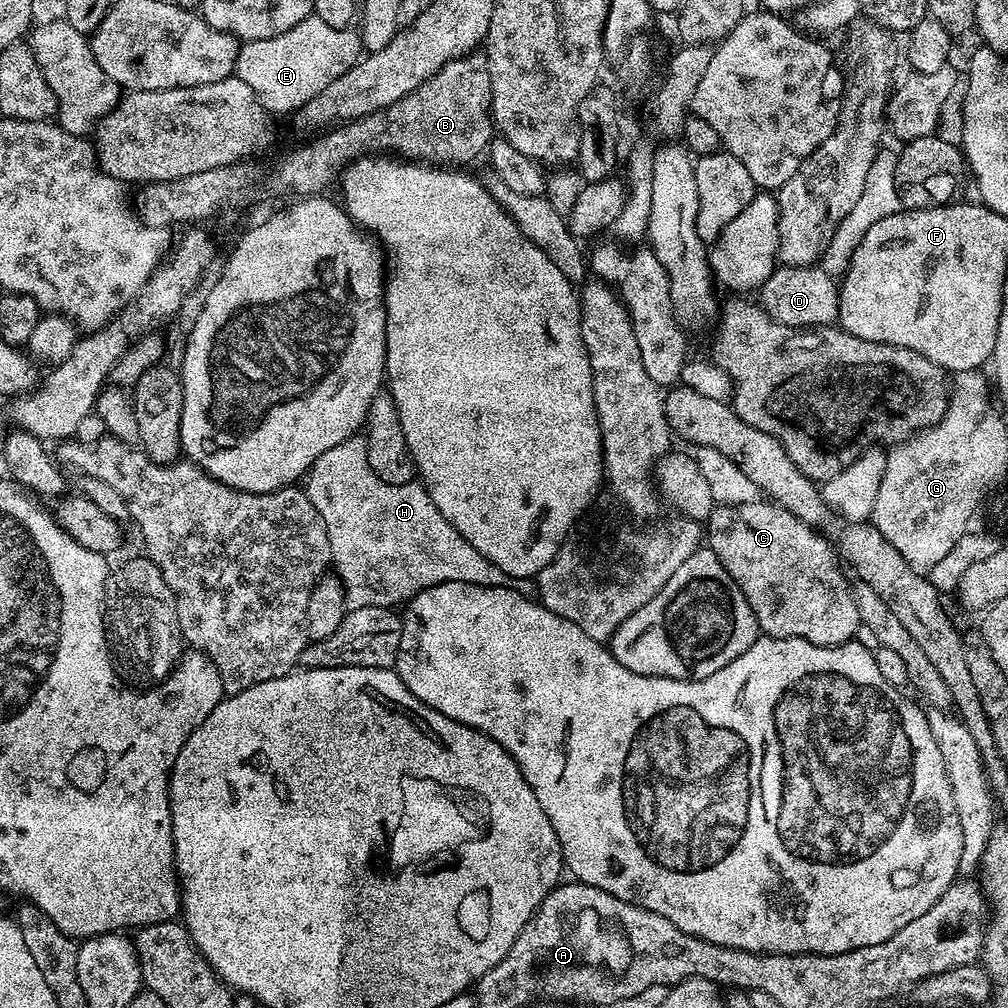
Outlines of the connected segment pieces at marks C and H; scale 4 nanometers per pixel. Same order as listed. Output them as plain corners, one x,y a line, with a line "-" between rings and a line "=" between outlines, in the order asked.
760,498
751,500
749,504
717,507
706,521
707,547
712,549
730,578
734,578
738,590
742,590
742,594
748,599
757,629
765,637
805,640
811,644
831,646
849,643
855,637
852,635
861,631
858,606
852,597
849,581
844,581
844,576
840,573
841,561
833,545
828,545
816,532
819,531
814,530
813,525
802,523
779,504
765,502
=
363,435
351,436
346,442
326,450
312,463
307,473
306,491
314,510
326,522
326,534
332,547
332,564
335,575
344,583
344,603
349,609
378,606
392,608
396,604
403,605
409,598
433,588
435,584
446,582
462,582
477,584
483,588
503,588
506,577
498,570
434,506
428,497
423,483
387,484
370,470
368,451

